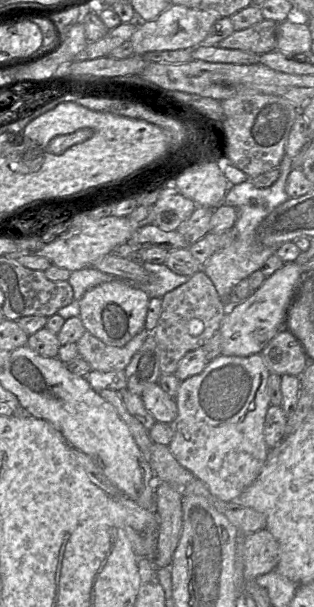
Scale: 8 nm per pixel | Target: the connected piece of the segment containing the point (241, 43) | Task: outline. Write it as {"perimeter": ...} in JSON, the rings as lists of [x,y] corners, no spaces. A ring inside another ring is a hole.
{"perimeter":[[[263,19],[249,28],[234,31],[217,46],[258,55],[272,52],[276,50],[278,24],[273,20]]]}

